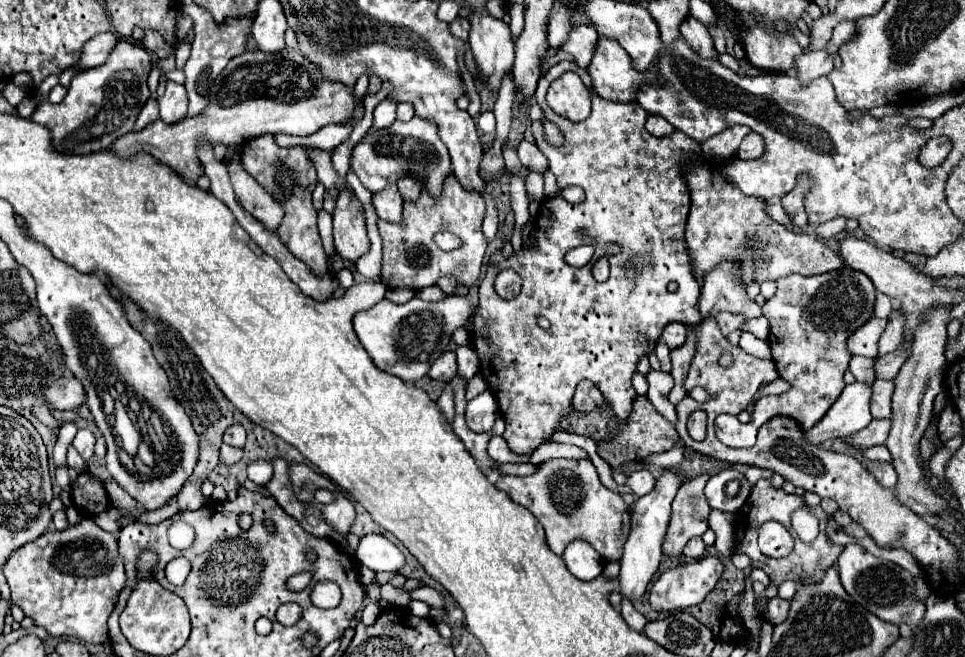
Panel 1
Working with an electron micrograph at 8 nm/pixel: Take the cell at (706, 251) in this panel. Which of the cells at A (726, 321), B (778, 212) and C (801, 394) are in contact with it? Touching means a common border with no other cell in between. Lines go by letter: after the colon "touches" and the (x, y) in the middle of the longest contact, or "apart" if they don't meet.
A: apart
B: touches (771, 216)
C: touches (810, 275)

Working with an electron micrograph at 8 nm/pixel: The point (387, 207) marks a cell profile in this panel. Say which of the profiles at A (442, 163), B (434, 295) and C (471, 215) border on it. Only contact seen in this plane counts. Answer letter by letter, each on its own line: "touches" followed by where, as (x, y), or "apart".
A: touches (385, 186)
B: apart
C: touches (394, 222)

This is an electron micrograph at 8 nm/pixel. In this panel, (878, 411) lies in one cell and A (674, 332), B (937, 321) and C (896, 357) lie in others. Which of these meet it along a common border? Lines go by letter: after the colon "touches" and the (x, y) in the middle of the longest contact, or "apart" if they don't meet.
A: apart
B: touches (891, 398)
C: touches (885, 379)

